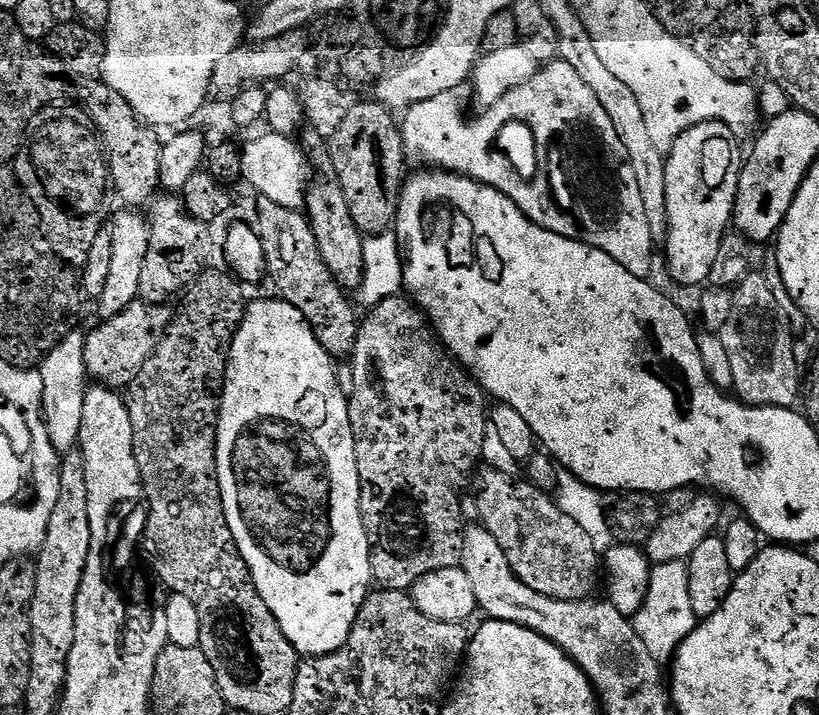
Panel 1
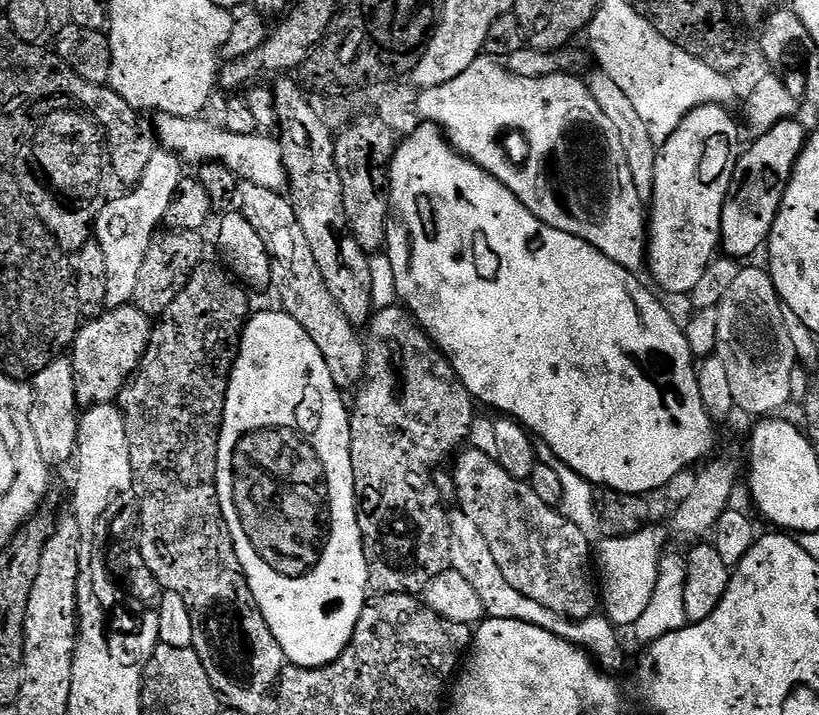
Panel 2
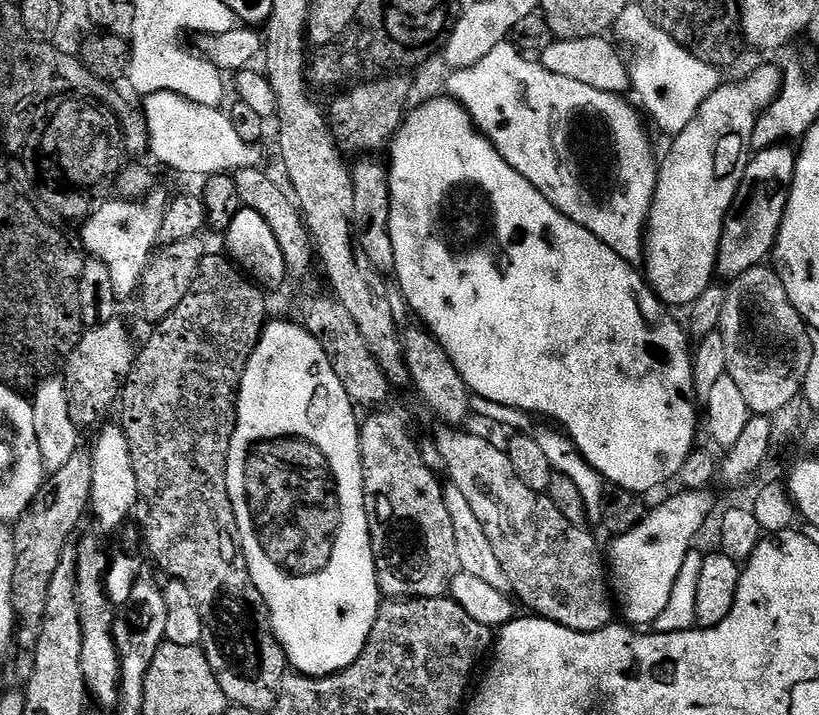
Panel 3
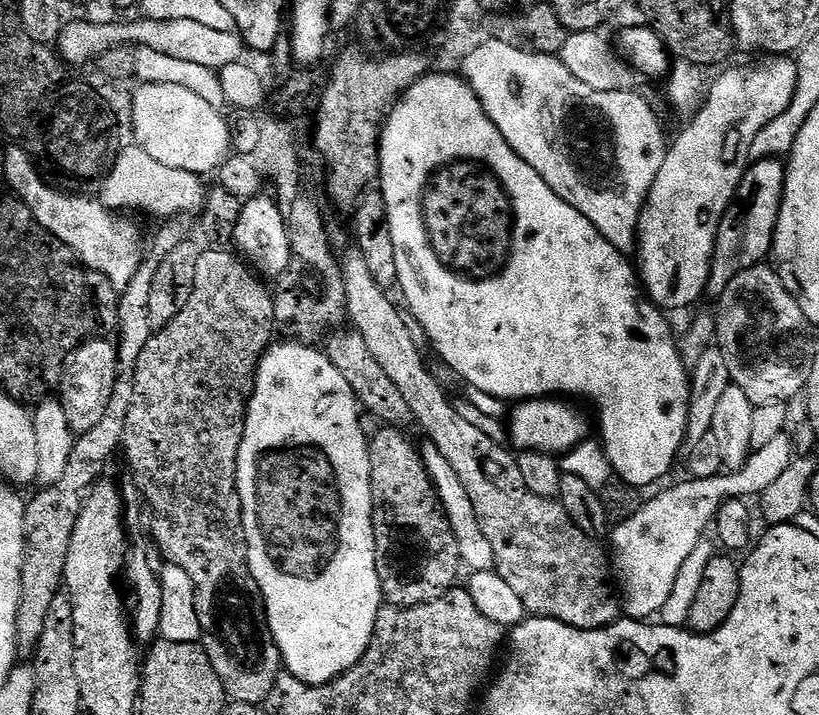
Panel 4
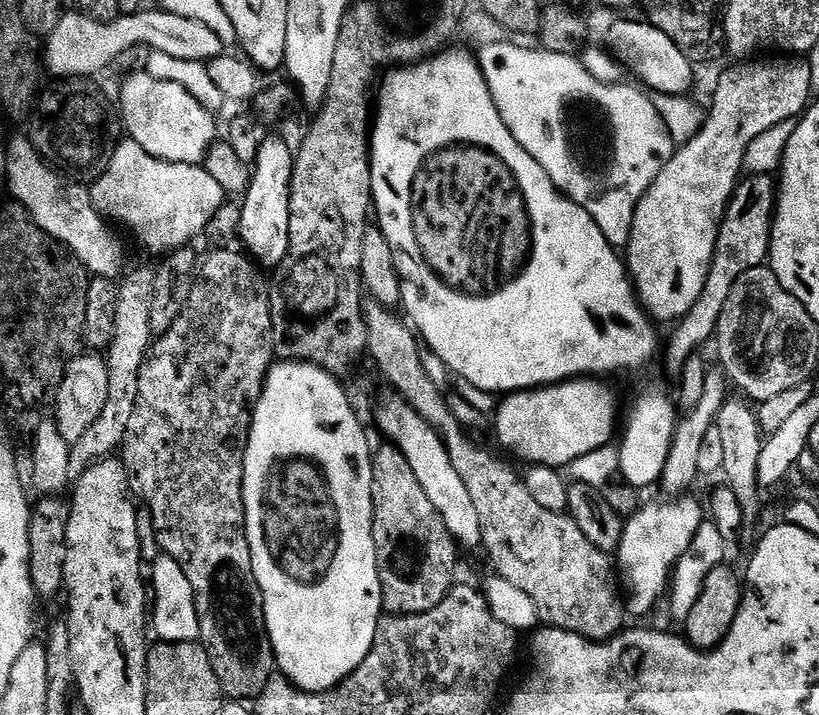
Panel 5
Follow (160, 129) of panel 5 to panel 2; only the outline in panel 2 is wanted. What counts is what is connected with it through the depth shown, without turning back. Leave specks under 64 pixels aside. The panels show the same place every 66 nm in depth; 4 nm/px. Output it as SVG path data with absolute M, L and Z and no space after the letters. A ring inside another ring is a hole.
M159 113L154 120L157 139L165 151L170 151L187 163L225 163L231 167L241 181L275 192L287 189L288 167L284 165L284 151L275 135L255 133L240 135L216 126L204 118L184 118ZM264 135L264 136L262 136ZM190 161L190 162L189 162ZM248 181L248 182L246 182Z

